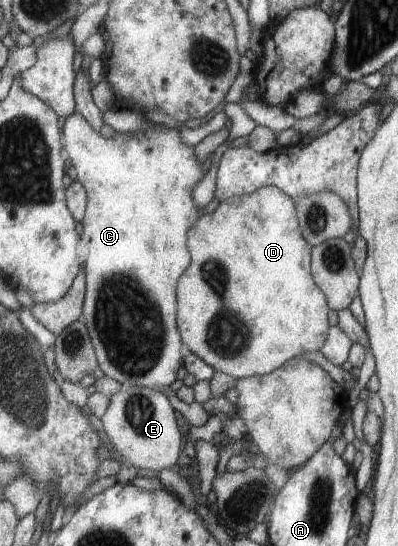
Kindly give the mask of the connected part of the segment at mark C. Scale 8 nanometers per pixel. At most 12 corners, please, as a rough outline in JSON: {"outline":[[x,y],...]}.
{"outline":[[61,122],[86,189],[83,314],[116,382],[170,393],[204,178],[180,130]]}

